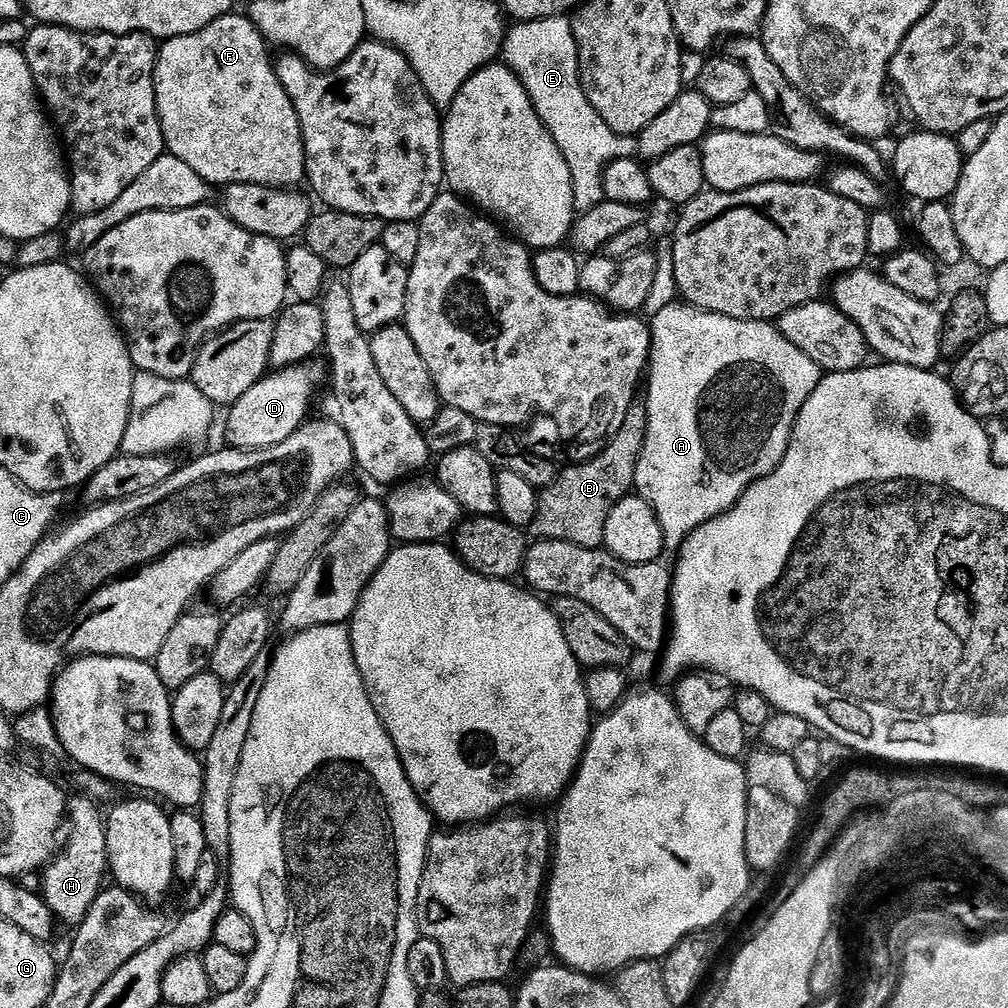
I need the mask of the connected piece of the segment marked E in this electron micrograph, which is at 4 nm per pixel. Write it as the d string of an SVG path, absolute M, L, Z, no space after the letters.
M567 15L551 16L545 20L526 20L515 25L517 28L507 33L502 49L503 63L524 84L532 104L540 115L540 121L554 138L560 148L560 153L566 158L570 166L570 174L574 182L576 194L576 207L587 210L604 203L604 172L608 165L616 160L632 158L637 155L638 144L633 137L620 136L606 124L590 102L584 89L582 79L582 57L580 43L576 40L576 31L573 21Z

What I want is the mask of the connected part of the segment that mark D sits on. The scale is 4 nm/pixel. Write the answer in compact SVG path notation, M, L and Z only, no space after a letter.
M317 362L297 364L295 368L282 368L265 375L253 388L246 390L236 404L231 405L228 416L227 443L234 448L251 450L269 448L278 442L286 442L290 434L300 429L309 419L308 407L316 387L326 380L326 368Z

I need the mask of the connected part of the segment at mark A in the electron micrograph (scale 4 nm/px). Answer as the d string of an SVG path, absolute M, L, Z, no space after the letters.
M679 302L680 304L668 304L665 308L660 308L656 312L656 317L651 317L650 327L652 330L652 350L654 355L650 360L650 379L646 384L646 392L648 388L648 404L646 403L646 411L648 414L648 430L644 434L644 449L640 452L640 460L636 463L636 483L634 485L635 491L639 495L643 496L649 504L652 505L652 509L656 511L656 516L660 520L661 526L664 528L665 537L669 541L678 540L683 541L685 538L692 536L693 533L699 531L704 524L711 523L712 520L716 520L724 512L730 511L735 504L740 501L740 497L743 496L744 491L755 484L761 476L768 476L772 473L781 462L784 460L784 456L788 453L788 445L792 442L792 434L796 427L796 419L800 416L800 411L804 409L804 403L812 396L812 391L820 385L822 379L822 369L820 365L815 364L813 360L806 354L802 354L802 350L798 350L798 346L794 346L788 339L781 334L779 327L775 323L767 320L739 320L738 318L730 318L729 316L723 316L722 314L714 314L708 312L704 308L695 308L694 305L687 302Z

